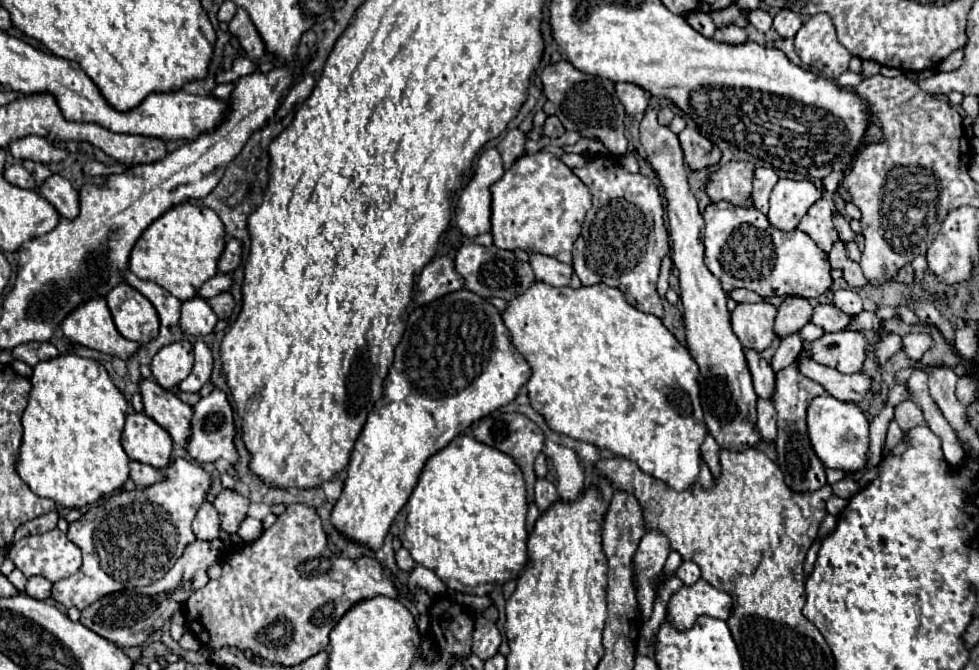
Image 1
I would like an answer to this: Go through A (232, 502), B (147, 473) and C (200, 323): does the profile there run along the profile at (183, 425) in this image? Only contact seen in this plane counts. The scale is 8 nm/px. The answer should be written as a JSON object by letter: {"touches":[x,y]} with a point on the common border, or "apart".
{"A":"apart","B":"apart","C":"apart"}

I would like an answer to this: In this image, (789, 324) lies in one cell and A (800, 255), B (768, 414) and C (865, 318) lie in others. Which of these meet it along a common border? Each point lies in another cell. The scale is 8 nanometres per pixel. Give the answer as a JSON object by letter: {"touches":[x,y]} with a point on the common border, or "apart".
{"A":{"touches":[796,294]},"B":"apart","C":"apart"}

